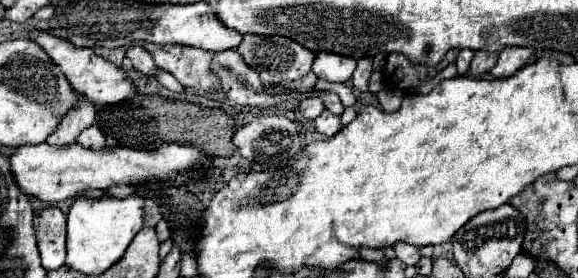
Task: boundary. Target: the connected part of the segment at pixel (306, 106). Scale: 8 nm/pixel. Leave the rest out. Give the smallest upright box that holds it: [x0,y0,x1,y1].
[299,97,325,119]

